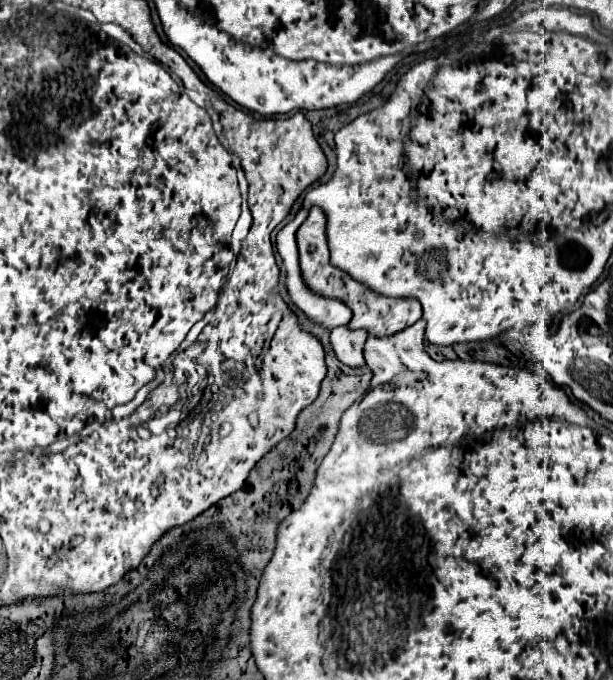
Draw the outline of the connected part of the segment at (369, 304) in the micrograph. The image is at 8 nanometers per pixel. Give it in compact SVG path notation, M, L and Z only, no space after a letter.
M320 207L310 209L310 215L298 229L296 239L298 239L298 251L300 251L300 269L302 269L306 285L320 295L342 299L354 313L352 321L348 323L350 329L362 327L370 335L384 337L404 327L410 327L422 317L422 307L418 299L388 299L384 295L376 295L370 287L364 287L364 283L352 279L346 271L340 271L338 267L330 265L330 251L328 251L328 239L326 239L326 217L322 215Z

